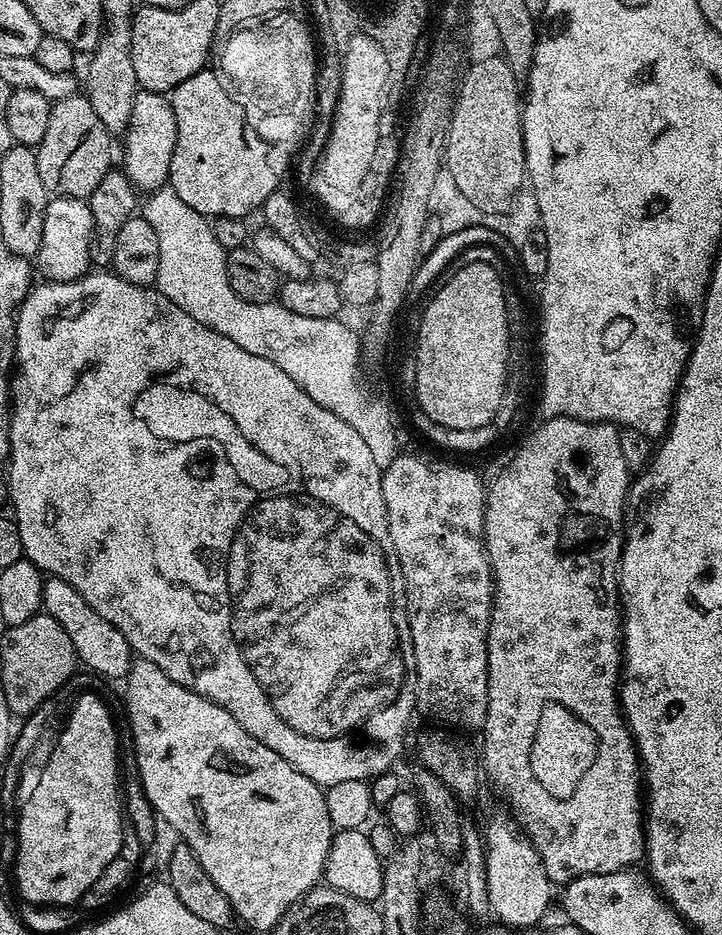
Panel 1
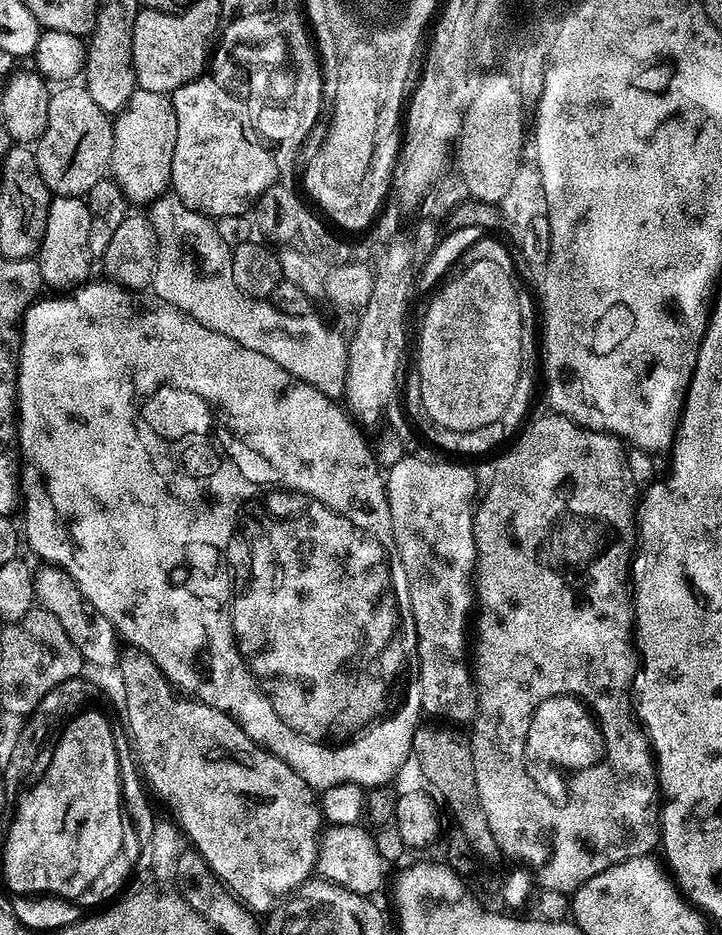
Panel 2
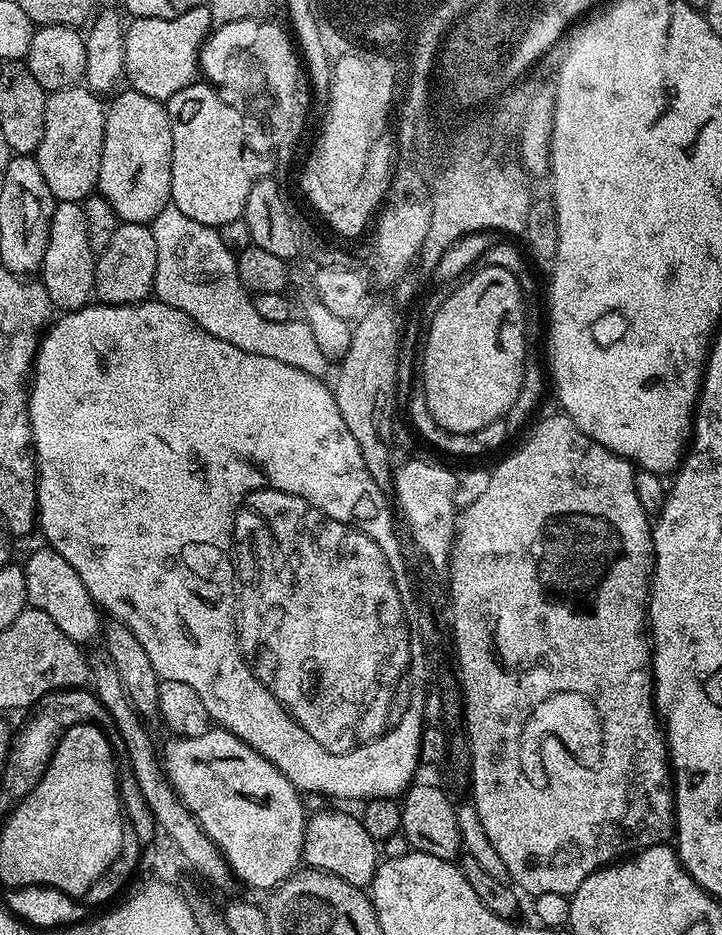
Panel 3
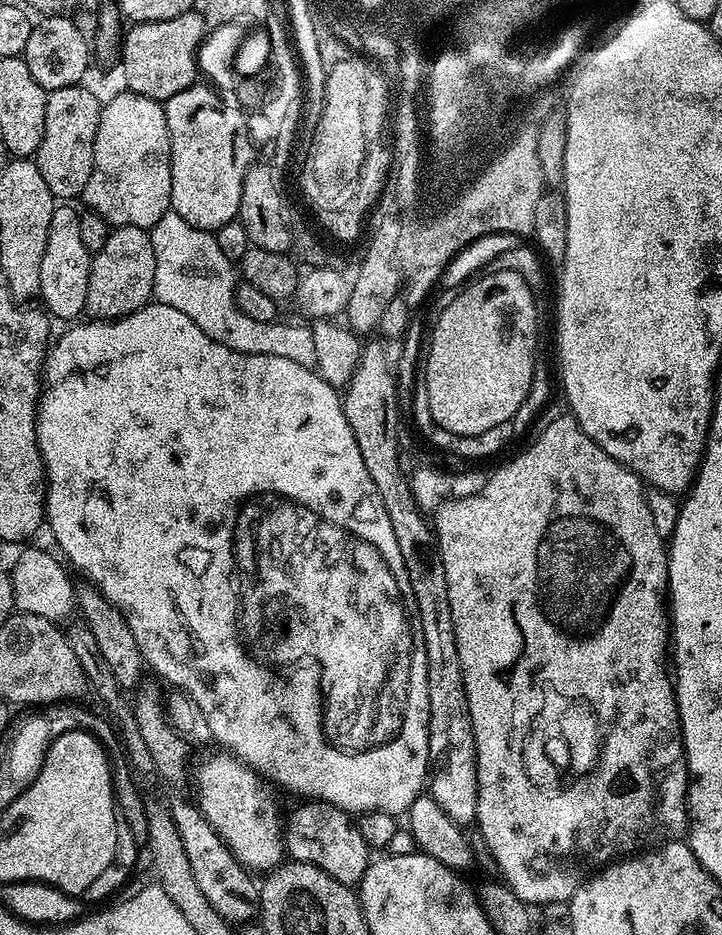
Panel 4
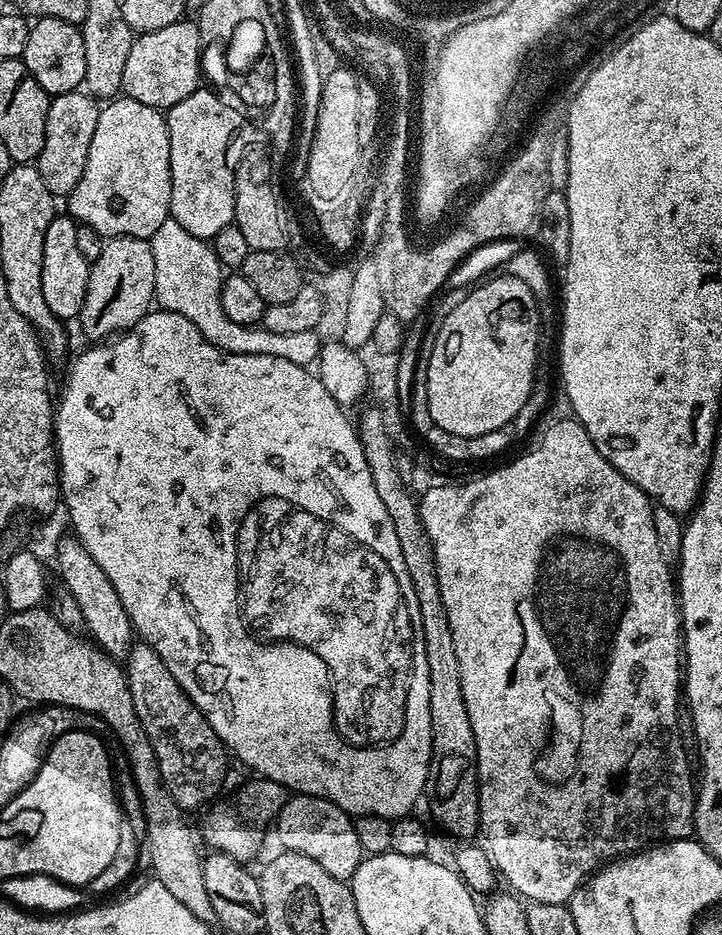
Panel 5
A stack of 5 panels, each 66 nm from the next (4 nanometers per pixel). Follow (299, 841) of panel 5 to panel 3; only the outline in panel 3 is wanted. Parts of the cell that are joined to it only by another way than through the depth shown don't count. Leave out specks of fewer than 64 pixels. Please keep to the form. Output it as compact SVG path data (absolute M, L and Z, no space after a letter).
M328 808L325 812L308 816L308 825L304 827L303 863L318 872L328 872L342 878L350 882L350 886L367 889L376 873L378 842L366 834L366 826L362 826L359 815L352 813L351 816L348 812Z

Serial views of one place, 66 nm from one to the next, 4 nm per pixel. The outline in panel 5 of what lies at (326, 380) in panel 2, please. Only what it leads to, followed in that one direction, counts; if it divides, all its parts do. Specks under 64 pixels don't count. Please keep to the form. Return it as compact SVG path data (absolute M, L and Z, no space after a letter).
M171 216L162 224L149 240L151 253L154 254L155 264L155 301L157 305L167 312L182 314L190 319L198 327L199 332L206 338L209 344L215 348L221 348L224 352L234 354L270 354L274 358L286 358L286 362L294 362L305 366L317 363L320 354L321 337L316 337L315 331L296 334L274 334L263 326L245 326L238 322L232 322L226 310L222 310L220 291L224 285L225 269L221 268L218 258L214 254L211 245L200 240L196 235L190 234L185 227Z

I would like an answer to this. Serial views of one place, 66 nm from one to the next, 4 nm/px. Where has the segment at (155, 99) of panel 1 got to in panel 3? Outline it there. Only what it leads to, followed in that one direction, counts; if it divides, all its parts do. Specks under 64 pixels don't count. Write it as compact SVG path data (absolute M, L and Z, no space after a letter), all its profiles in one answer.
M125 90L111 105L107 105L104 113L104 145L102 146L102 162L98 170L96 183L99 195L114 210L117 221L125 224L151 225L155 216L170 204L172 199L172 127L168 117L168 109L154 98L146 98L146 94L138 94Z

